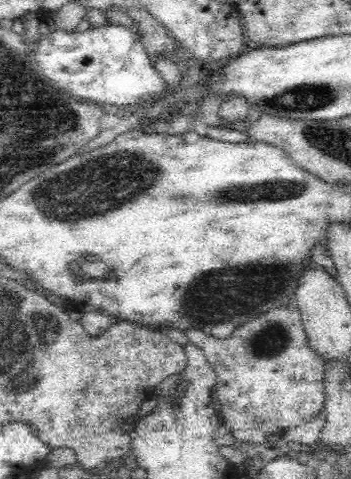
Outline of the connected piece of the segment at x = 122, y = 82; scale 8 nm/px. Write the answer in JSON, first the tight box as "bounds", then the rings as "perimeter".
{"bounds":[33,24,166,110],"perimeter":[[[108,24],[86,32],[64,32],[63,30],[52,30],[36,42],[33,48],[35,69],[45,75],[45,82],[54,87],[59,87],[67,91],[69,95],[81,97],[81,99],[91,99],[91,101],[101,101],[101,103],[111,103],[118,110],[128,104],[141,102],[151,95],[160,95],[166,87],[166,82],[159,73],[151,66],[149,56],[145,53],[143,46],[139,44],[137,38],[123,26]]]}

